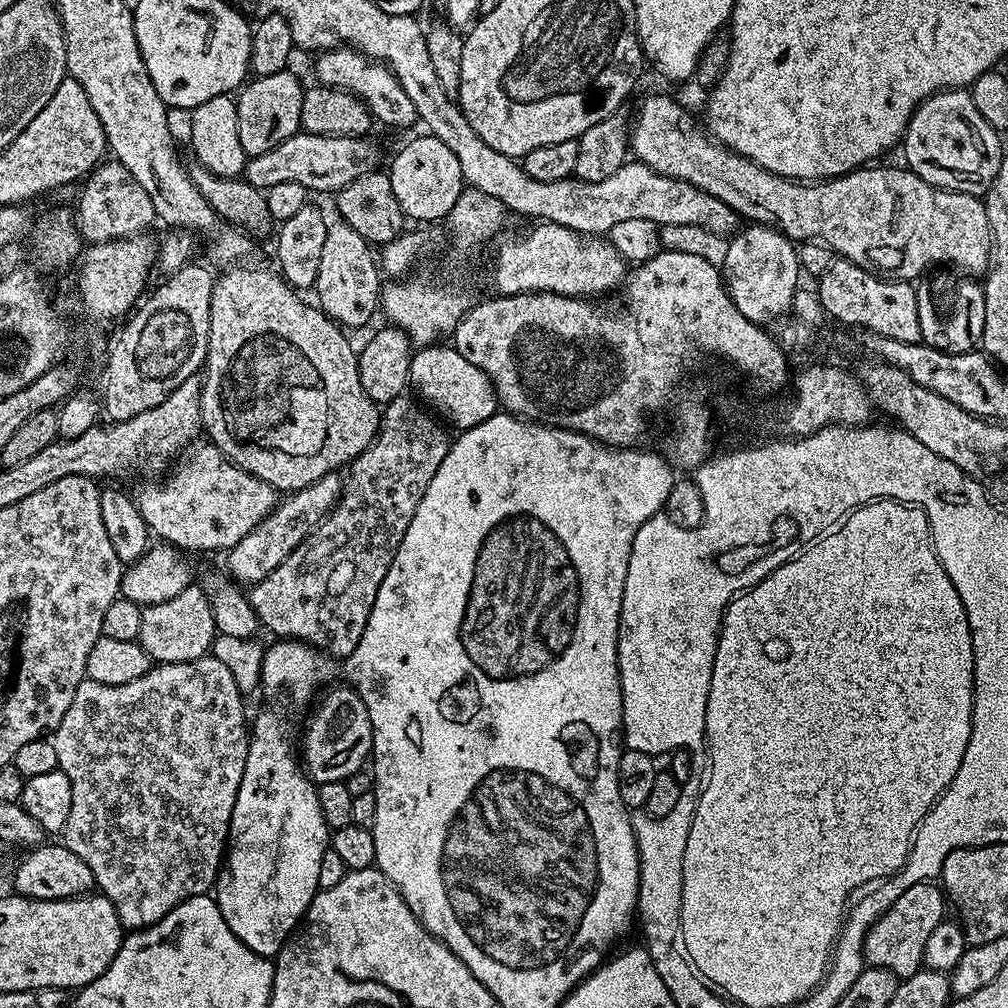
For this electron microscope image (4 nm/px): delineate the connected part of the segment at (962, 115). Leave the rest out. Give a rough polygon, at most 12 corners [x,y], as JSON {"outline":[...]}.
{"outline":[[971,91],[922,101],[903,163],[983,197],[1006,155]]}

